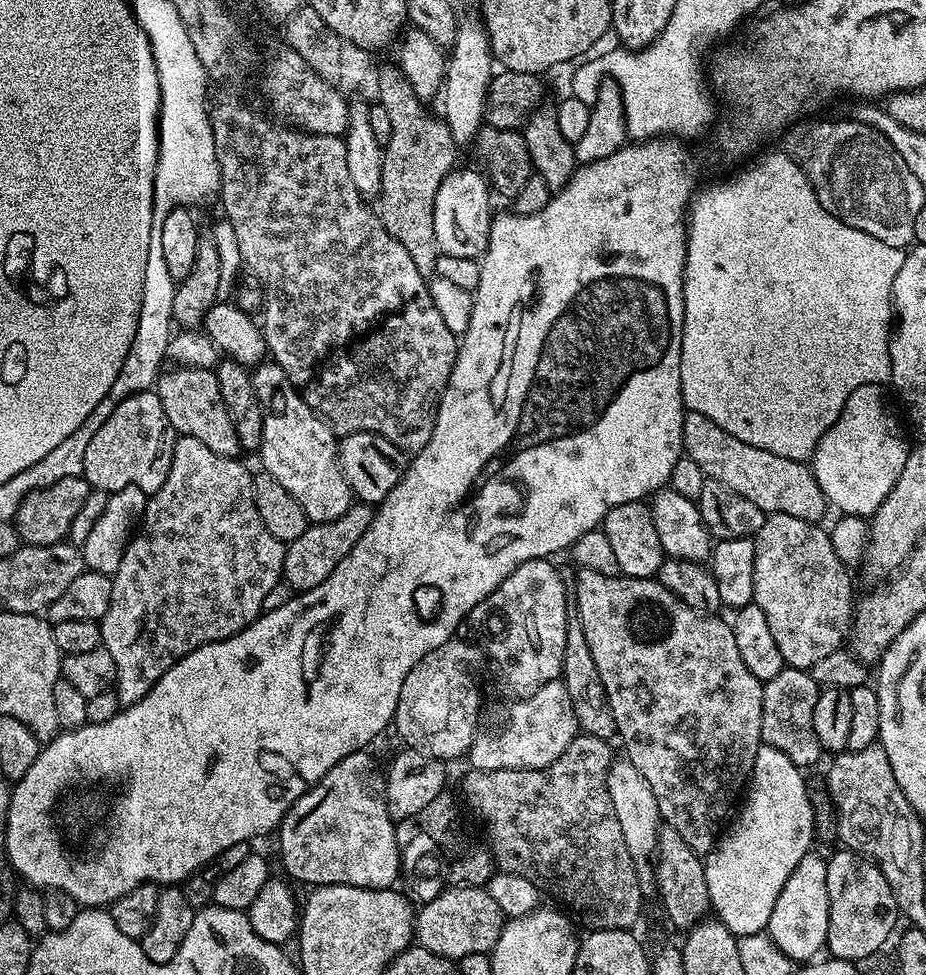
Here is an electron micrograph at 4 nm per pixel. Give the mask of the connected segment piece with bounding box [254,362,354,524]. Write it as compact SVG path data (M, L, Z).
M275 362L261 363L255 369L254 383L260 407L264 409L264 429L258 449L263 471L282 482L311 523L342 518L350 510L354 497L340 469L338 436L332 425L304 401Z

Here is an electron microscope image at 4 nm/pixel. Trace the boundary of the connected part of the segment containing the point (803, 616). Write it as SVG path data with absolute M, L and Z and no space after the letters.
M777 512L765 515L762 522L762 530L758 530L754 537L754 603L766 614L766 623L770 625L770 634L774 637L774 643L778 645L778 650L782 653L785 665L790 668L802 668L810 670L826 654L834 654L840 647L840 639L847 637L850 632L850 625L854 615L854 599L852 600L852 580L848 577L849 569L840 561L838 554L834 554L832 537L827 531L820 529L819 523L811 524L802 518L794 518L791 514L778 514Z

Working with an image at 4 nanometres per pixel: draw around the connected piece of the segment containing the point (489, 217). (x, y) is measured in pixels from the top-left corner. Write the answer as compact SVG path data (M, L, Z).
M463 166L457 167L444 179L442 186L438 186L438 195L434 198L434 238L443 255L471 260L483 257L494 219L488 192L490 185L483 171L476 169L475 172Z

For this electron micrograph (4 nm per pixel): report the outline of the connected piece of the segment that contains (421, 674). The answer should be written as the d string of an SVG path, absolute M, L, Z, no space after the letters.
M449 643L438 646L410 674L406 674L406 682L402 682L402 694L398 698L398 706L394 717L394 729L400 735L401 745L404 748L413 748L415 752L421 752L432 756L435 760L451 762L465 755L472 747L473 740L478 735L476 720L480 720L482 713L476 708L476 685L470 674L465 669L459 649Z

